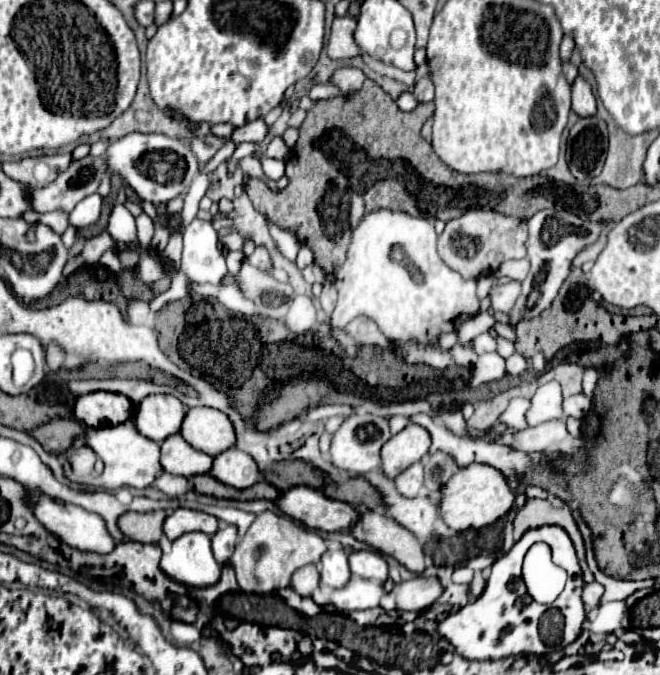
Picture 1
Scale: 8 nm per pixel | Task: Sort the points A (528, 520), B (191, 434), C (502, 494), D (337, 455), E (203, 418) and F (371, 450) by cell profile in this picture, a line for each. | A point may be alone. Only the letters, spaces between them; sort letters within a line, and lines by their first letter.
A
B E
C
D F

